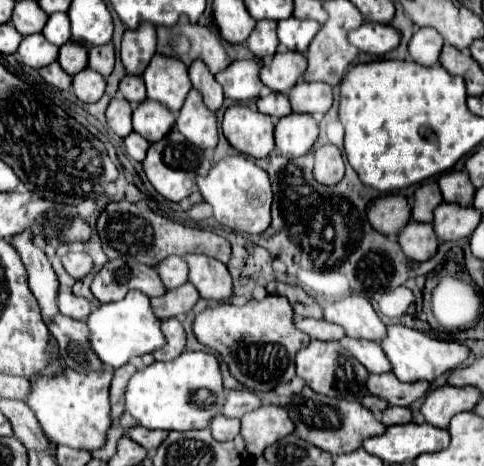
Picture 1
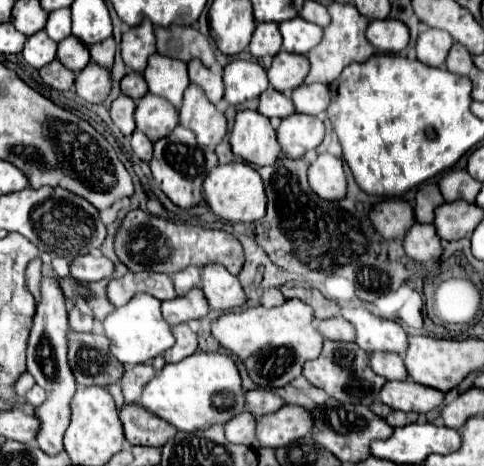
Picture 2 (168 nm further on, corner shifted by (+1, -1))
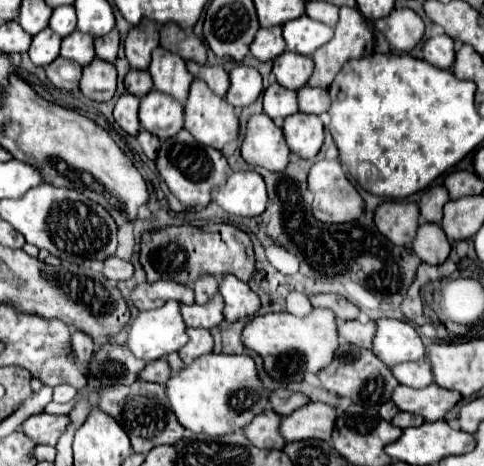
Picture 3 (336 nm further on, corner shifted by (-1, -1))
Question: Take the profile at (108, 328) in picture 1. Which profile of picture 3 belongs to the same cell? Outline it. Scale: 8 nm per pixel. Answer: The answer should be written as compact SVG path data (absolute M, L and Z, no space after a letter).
M167 301L161 309L139 311L131 319L127 347L135 357L155 361L179 351L189 341L185 329L179 303Z

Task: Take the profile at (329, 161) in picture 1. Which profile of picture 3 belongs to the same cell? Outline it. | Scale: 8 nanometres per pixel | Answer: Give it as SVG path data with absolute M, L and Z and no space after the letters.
M337 159L317 161L309 171L307 185L309 185L309 191L313 191L313 195L315 195L311 209L313 209L313 217L317 217L317 221L325 221L327 225L341 225L341 223L349 223L349 221L355 221L357 217L361 217L365 203L363 203L361 195L357 193L357 189L351 185L351 181L345 177L341 163Z

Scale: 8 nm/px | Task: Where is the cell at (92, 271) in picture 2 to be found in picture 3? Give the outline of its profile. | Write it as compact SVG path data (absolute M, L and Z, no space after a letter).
M109 257L109 259L105 261L103 273L105 273L105 277L109 277L109 279L113 279L113 281L123 281L123 279L133 277L135 267L133 267L133 263L123 261L123 259L119 259L119 257Z

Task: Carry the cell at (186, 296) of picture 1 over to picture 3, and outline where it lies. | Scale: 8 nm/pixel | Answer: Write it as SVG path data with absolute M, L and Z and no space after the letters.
M215 295L209 305L181 305L181 315L187 327L203 327L203 329L213 329L221 325L223 317L223 307L225 303L221 301L221 295Z

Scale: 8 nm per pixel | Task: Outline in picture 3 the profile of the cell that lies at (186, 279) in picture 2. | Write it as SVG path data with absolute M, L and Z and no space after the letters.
M205 275L203 279L193 283L193 291L195 291L195 301L199 305L205 305L217 291L219 291L219 281L221 277L215 275Z

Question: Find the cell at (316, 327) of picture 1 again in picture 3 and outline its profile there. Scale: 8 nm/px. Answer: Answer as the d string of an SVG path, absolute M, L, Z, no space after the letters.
M357 319L357 321L341 321L339 323L339 337L351 345L357 345L363 349L371 349L375 333L377 333L375 321L363 323Z

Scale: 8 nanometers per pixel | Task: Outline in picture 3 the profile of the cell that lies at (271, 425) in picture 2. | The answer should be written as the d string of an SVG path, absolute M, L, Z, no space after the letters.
M309 403L281 419L281 435L287 441L303 441L303 439L329 441L335 419L337 411L333 405Z

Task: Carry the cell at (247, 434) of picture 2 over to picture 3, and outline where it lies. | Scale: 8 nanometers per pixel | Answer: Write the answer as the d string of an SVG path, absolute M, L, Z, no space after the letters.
M267 409L259 417L255 417L243 431L249 437L249 441L261 449L283 449L287 445L287 441L283 437L279 437L279 445L277 445L279 421L281 421L281 415L277 417L275 411Z

